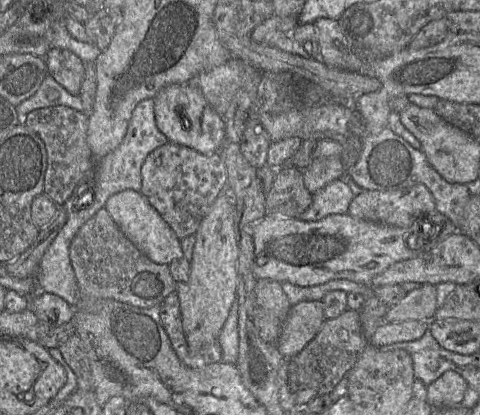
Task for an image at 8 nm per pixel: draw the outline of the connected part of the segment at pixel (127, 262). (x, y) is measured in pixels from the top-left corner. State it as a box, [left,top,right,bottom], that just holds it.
[69,208,177,308]

